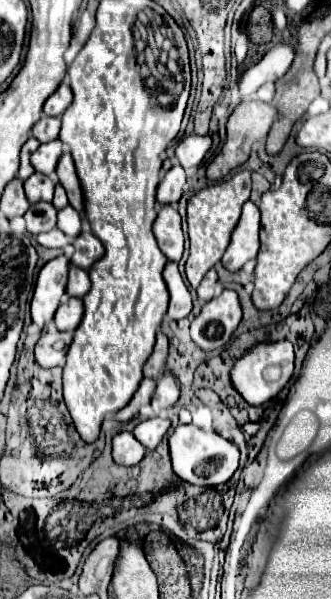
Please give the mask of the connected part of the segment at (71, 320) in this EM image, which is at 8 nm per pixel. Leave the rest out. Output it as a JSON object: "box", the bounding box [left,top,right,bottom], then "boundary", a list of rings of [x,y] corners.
{"box":[55,297,83,331],"boundary":[[[65,297],[55,313],[55,325],[59,331],[75,331],[83,317],[83,301],[77,297]]]}

